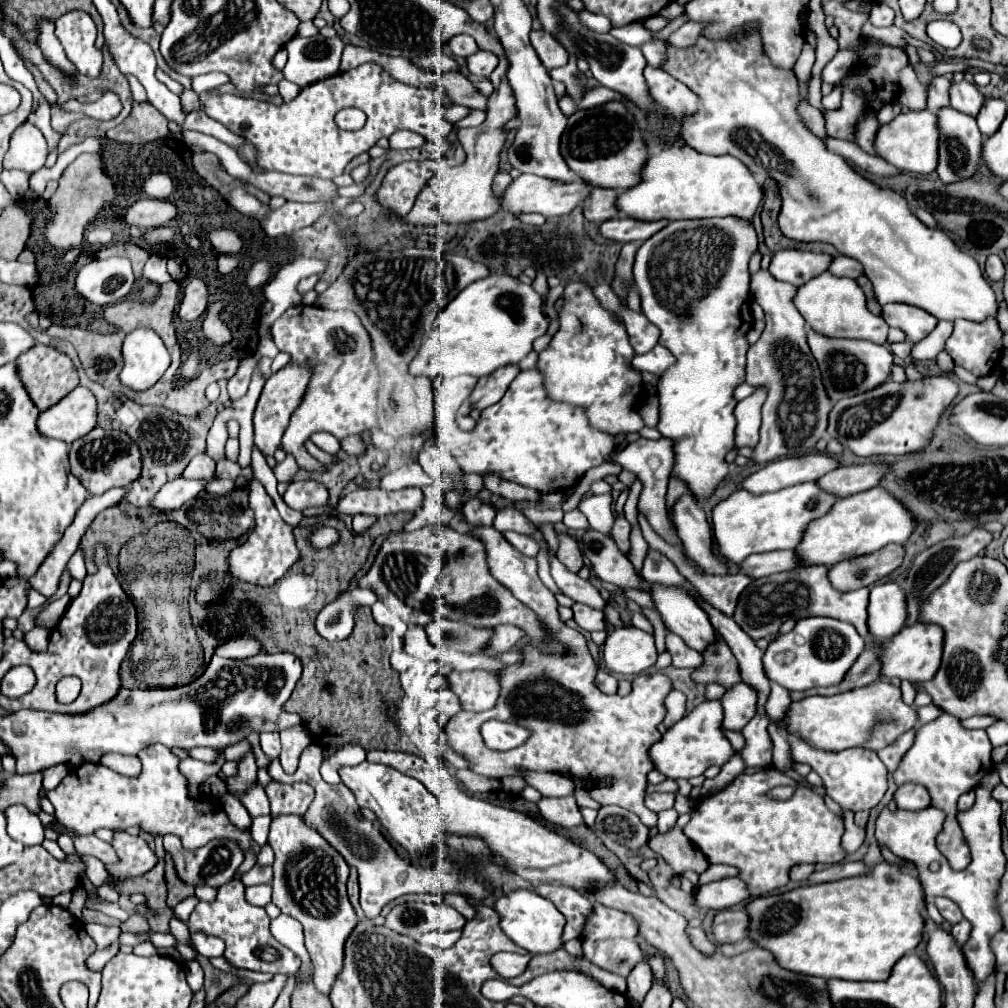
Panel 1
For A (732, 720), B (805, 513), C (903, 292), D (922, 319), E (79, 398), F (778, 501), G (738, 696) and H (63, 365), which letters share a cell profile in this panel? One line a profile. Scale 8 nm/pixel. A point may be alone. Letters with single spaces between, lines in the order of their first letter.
A G
B F
C
D
E
H

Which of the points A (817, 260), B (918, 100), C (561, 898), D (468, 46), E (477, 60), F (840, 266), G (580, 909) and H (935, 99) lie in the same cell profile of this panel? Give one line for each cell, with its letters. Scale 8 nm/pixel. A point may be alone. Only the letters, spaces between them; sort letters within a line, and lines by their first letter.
A
B
C G
D
E
F
H

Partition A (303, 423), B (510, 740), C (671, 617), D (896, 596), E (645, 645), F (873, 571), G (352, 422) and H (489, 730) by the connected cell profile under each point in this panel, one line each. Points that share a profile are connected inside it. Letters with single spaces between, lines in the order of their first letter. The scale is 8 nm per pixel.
A G
B H
C
D
E
F

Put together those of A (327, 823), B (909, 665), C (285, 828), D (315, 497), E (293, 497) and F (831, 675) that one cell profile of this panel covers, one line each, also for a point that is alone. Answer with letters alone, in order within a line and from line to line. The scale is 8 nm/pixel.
A
B
C
D E
F

